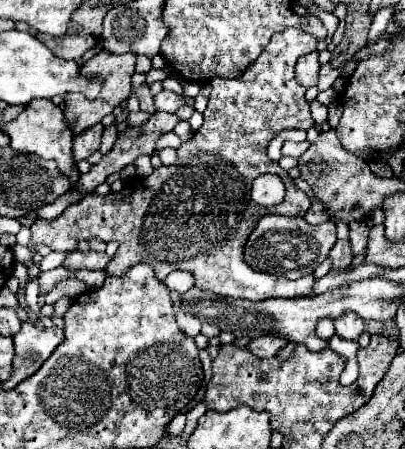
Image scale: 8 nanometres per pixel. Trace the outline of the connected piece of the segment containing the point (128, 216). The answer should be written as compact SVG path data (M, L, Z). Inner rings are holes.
M286 28L272 36L266 50L258 56L258 60L238 78L212 78L212 94L208 98L208 106L204 110L204 124L194 136L178 148L178 162L174 166L160 166L150 176L140 178L136 176L134 182L126 182L118 196L98 196L96 192L84 196L80 202L68 206L56 220L42 220L36 218L32 224L32 244L46 244L54 252L68 252L76 250L80 240L116 240L119 247L113 259L106 266L108 276L120 277L138 264L146 262L154 268L156 276L164 280L174 270L186 270L194 274L196 288L204 292L212 292L218 296L232 296L232 298L246 298L246 300L266 300L266 298L296 298L296 296L310 296L314 276L304 276L300 280L288 280L284 276L254 272L244 262L244 242L252 228L256 226L256 202L250 198L250 188L254 178L262 174L276 174L286 184L286 198L278 204L278 214L292 214L300 216L310 208L310 198L300 192L292 178L278 166L278 162L268 160L266 148L268 142L278 136L282 130L302 128L308 130L314 126L310 116L308 102L304 98L306 88L298 84L294 64L300 56L314 52L318 40L312 34L306 34L300 28ZM204 156L220 156L226 162L204 162Z

